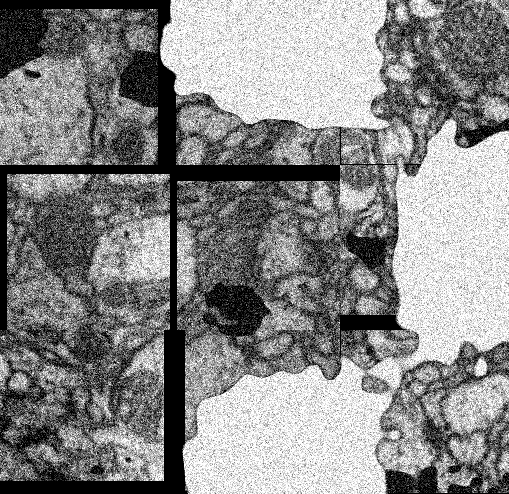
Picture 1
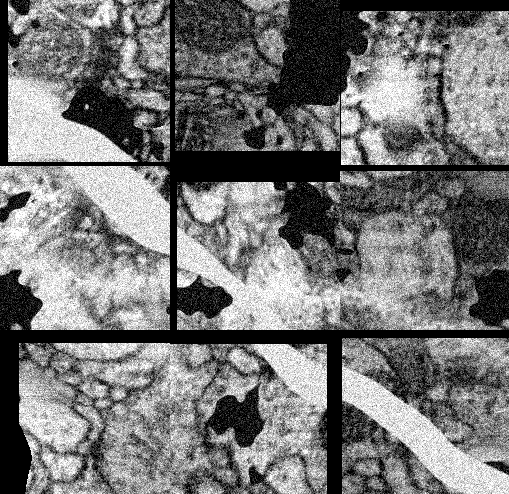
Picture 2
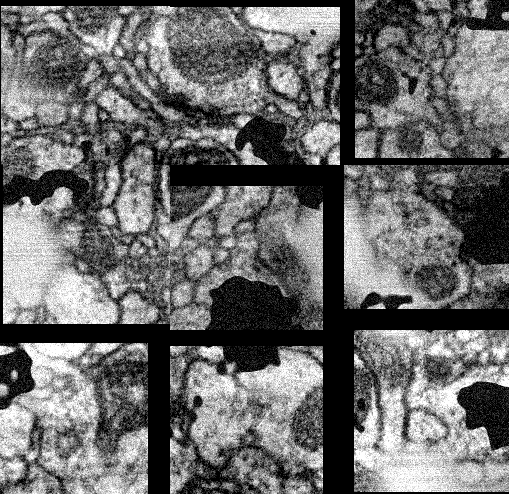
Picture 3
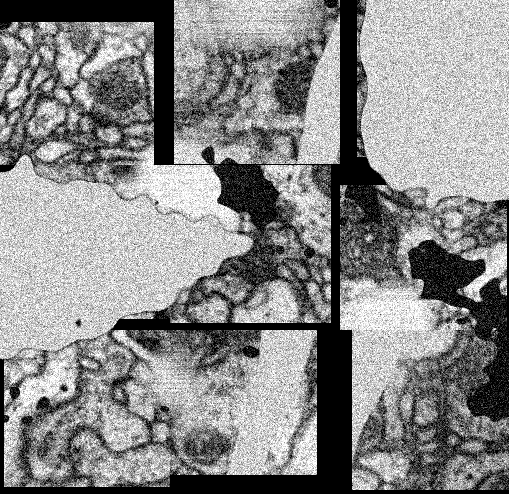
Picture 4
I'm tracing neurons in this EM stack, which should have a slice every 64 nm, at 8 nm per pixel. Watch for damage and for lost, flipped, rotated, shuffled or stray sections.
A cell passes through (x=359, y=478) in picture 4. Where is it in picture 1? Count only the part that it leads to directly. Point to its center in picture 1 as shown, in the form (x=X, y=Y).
(x=188, y=155)

